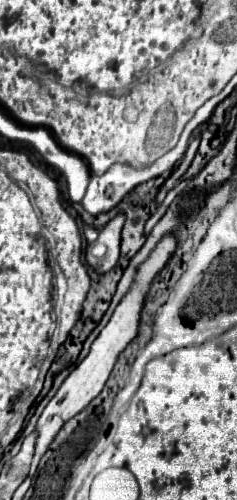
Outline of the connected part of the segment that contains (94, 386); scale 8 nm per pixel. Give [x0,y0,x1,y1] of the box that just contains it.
[30,234,176,474]

